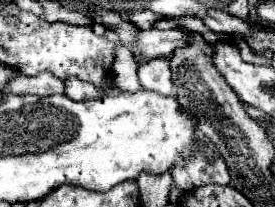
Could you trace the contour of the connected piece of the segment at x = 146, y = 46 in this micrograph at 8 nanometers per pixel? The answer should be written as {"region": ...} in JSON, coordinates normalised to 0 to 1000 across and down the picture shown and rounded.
{"region":[[[636,130],[636,140],[607,140],[607,150],[578,150],[578,140],[542,140],[542,150],[513,150],[505,169],[505,217],[513,217],[513,266],[498,266],[498,304],[527,304],[556,275],[585,275],[585,266],[629,266],[629,246],[680,227],[680,188],[687,169],[702,169],[702,150]]]}

